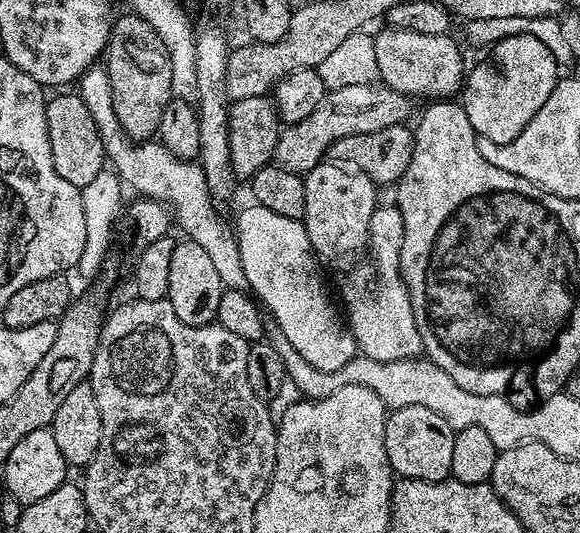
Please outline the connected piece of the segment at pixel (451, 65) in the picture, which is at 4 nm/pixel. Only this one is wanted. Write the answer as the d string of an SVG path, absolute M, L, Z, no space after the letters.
M383 26L380 32L374 33L374 38L379 80L386 87L412 98L449 98L460 91L465 79L465 67L463 56L450 35L413 34L409 30Z

